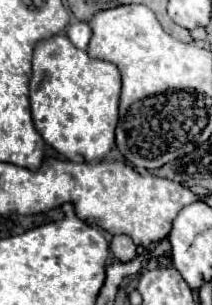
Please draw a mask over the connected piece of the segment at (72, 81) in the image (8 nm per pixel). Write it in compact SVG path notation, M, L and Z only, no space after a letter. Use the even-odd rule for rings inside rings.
M54 35L34 47L32 69L30 105L34 127L42 139L68 161L84 163L102 159L114 147L122 87L118 67L108 61L90 59L66 35Z

